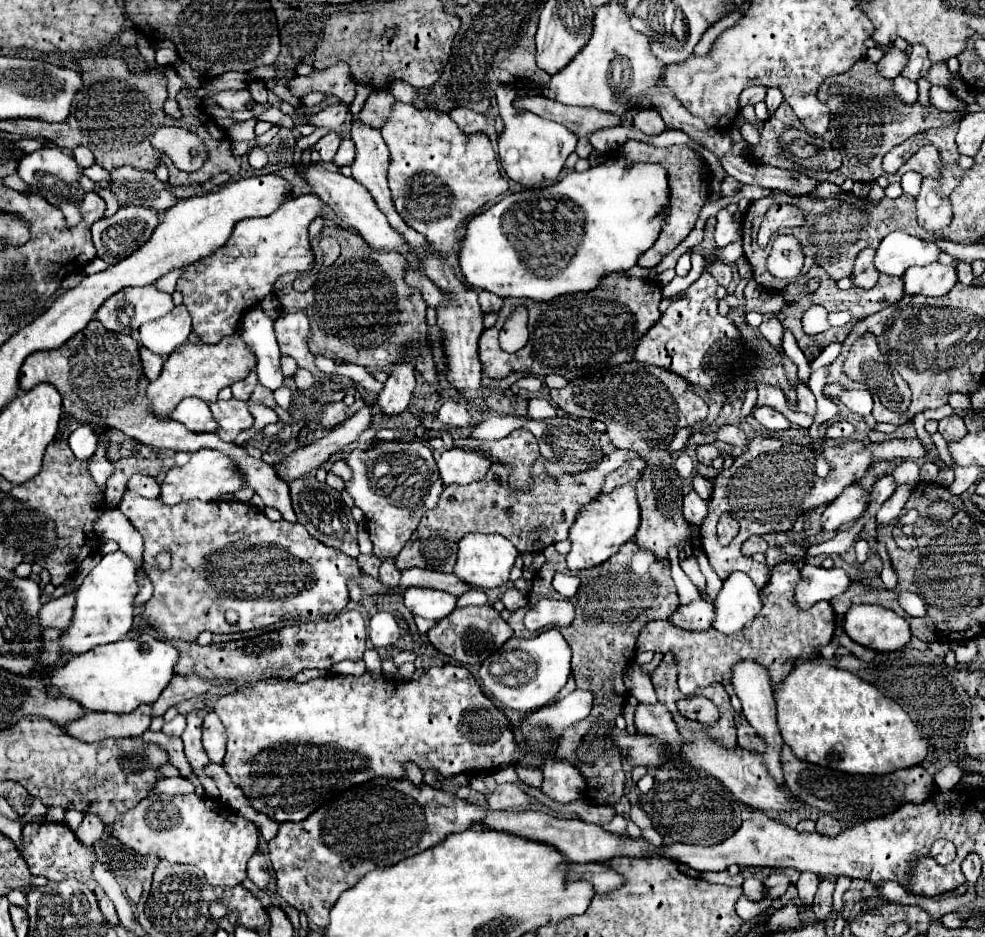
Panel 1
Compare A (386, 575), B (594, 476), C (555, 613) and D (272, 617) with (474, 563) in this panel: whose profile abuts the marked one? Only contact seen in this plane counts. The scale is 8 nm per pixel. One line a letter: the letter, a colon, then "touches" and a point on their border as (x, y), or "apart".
A: apart
B: touches (486, 533)
C: apart
D: touches (462, 580)

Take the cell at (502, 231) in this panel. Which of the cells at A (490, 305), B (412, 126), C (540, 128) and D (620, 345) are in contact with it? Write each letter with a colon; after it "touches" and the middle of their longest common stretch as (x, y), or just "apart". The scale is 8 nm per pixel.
A: touches (493, 293)
B: touches (464, 231)
C: touches (541, 185)
D: touches (563, 293)

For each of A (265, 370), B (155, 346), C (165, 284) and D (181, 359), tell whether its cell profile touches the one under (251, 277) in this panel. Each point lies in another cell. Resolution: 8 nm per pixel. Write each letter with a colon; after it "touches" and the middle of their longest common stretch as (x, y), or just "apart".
A: touches (242, 314)
B: touches (190, 315)
C: touches (180, 277)
D: touches (220, 340)

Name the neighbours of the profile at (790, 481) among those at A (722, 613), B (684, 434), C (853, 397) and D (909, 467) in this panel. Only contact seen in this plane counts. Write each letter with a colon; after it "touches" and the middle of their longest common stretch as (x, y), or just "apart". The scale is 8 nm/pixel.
A: touches (746, 575)
B: apart
C: apart
D: touches (905, 458)

